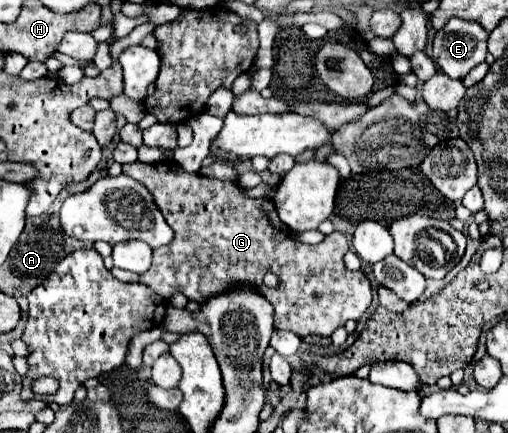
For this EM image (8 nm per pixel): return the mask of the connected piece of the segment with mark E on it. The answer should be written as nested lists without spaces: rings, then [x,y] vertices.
[[[453,17],[433,41],[433,59],[453,79],[463,79],[475,65],[485,61],[489,33],[473,21]]]

